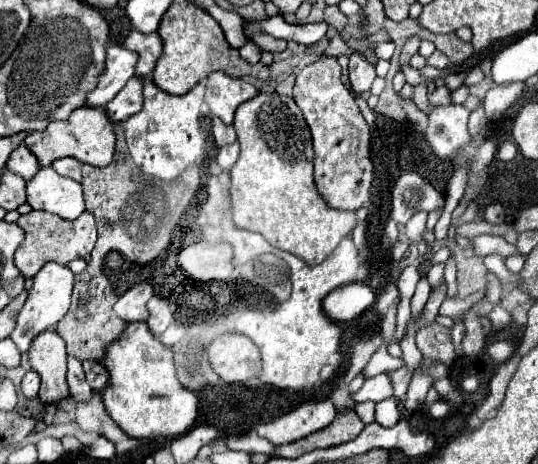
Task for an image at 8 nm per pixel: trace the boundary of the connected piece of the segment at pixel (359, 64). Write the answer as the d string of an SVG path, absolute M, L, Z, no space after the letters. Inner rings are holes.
M353 52L349 56L349 82L351 82L351 88L357 94L369 92L373 80L375 80L375 66L367 60L365 54Z

